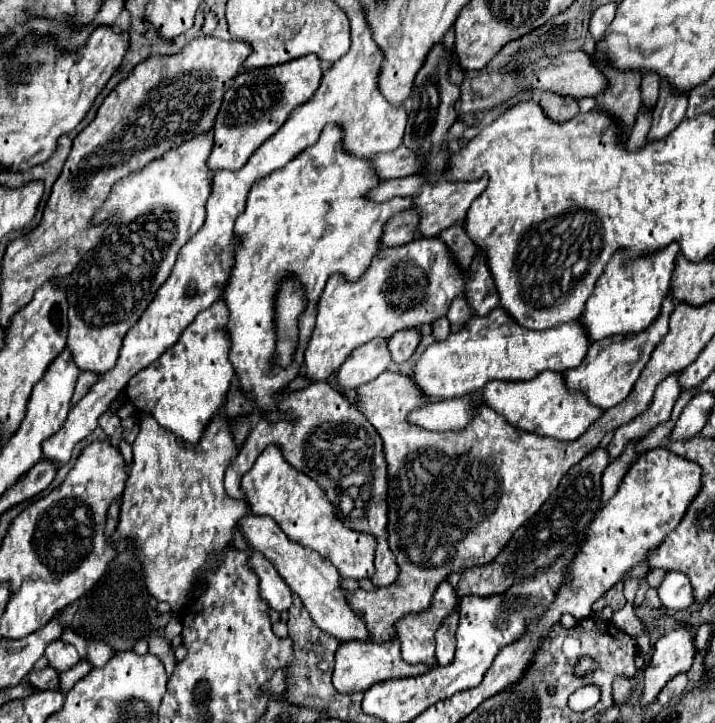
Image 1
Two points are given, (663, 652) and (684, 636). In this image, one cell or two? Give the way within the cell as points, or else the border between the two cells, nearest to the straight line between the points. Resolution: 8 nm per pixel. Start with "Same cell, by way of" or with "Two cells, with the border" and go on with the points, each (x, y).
Same cell, by way of (672, 641)

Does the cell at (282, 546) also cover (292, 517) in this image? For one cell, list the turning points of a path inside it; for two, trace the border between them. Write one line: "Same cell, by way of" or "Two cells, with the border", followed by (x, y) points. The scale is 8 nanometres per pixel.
Two cells, with the border (250, 513), (272, 517), (280, 526), (280, 529), (295, 544), (309, 547), (312, 551), (317, 551), (333, 566)

